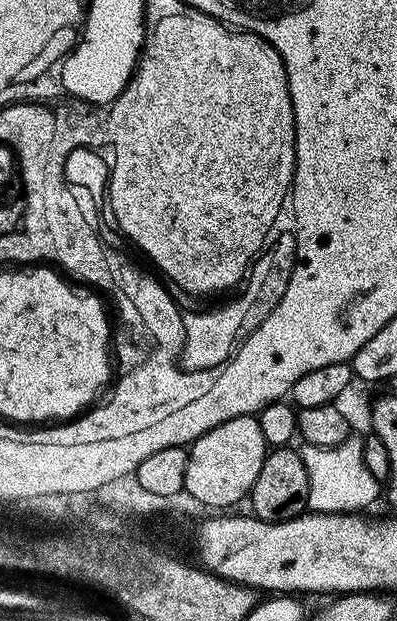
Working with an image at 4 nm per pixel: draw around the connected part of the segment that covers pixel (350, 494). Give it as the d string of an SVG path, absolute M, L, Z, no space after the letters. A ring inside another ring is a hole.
M349 438L336 448L316 448L306 457L311 473L311 490L307 499L308 507L317 512L346 512L348 514L367 510L375 499L381 496L381 481L369 474L365 466L363 440Z

